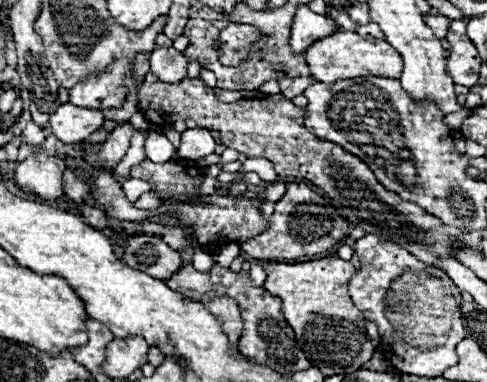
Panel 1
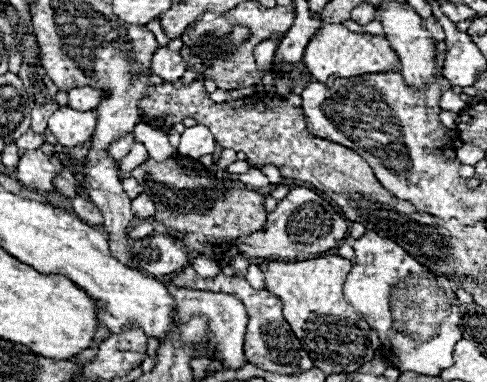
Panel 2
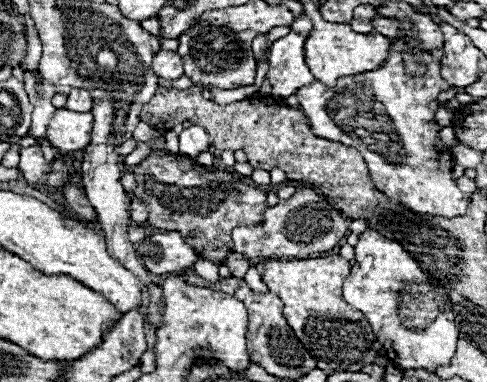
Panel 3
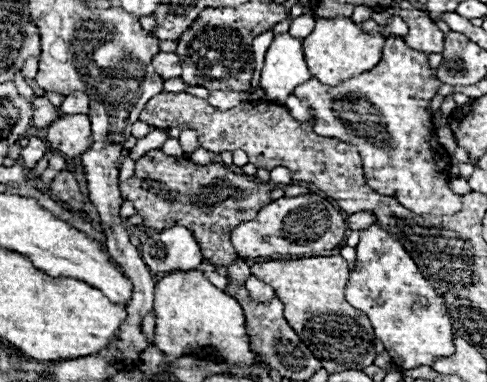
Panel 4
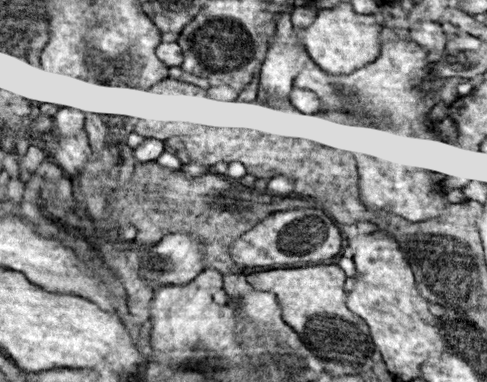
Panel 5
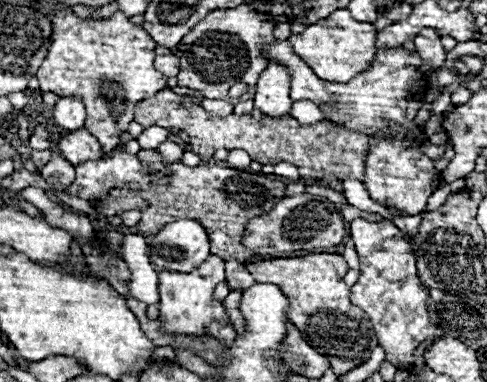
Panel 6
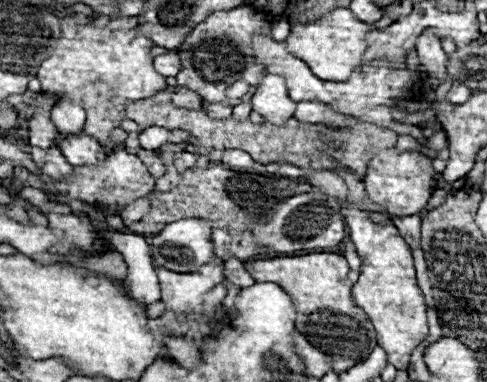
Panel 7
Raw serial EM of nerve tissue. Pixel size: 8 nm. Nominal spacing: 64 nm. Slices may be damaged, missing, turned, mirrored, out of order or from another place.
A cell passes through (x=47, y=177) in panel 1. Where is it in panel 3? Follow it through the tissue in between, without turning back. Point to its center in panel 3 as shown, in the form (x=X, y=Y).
(x=32, y=163)

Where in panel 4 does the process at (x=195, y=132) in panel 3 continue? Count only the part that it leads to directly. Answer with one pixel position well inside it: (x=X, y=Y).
(x=188, y=140)

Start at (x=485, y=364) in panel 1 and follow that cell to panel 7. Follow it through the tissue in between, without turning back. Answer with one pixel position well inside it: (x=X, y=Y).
(x=446, y=358)

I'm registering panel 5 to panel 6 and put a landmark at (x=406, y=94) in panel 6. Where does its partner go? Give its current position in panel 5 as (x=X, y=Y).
(x=408, y=85)

